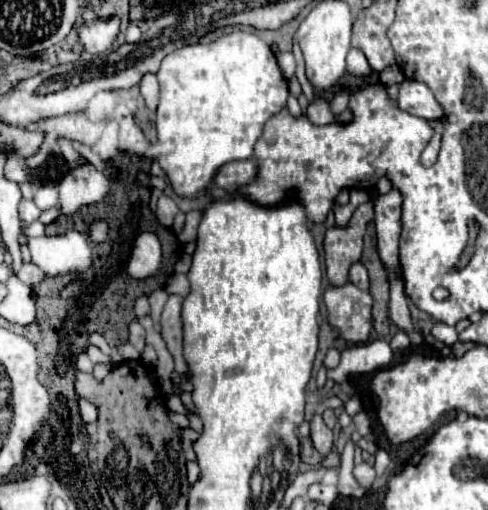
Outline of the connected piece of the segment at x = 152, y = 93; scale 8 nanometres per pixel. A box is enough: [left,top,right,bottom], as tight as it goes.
[141,74,159,114]

